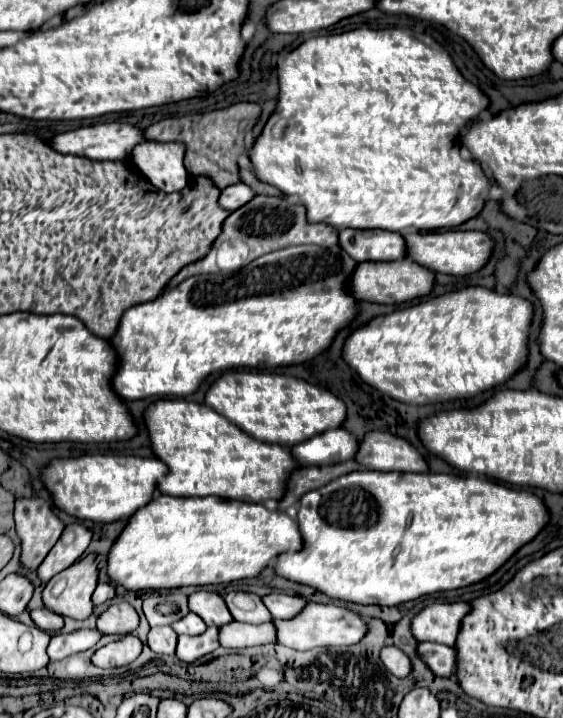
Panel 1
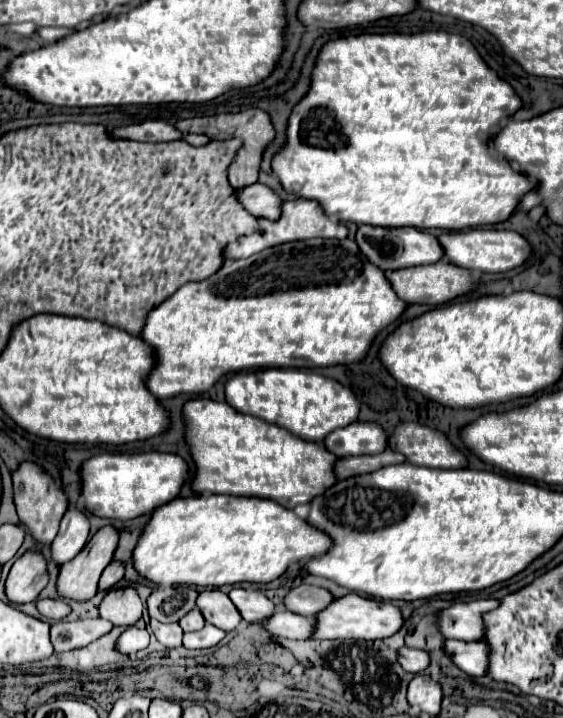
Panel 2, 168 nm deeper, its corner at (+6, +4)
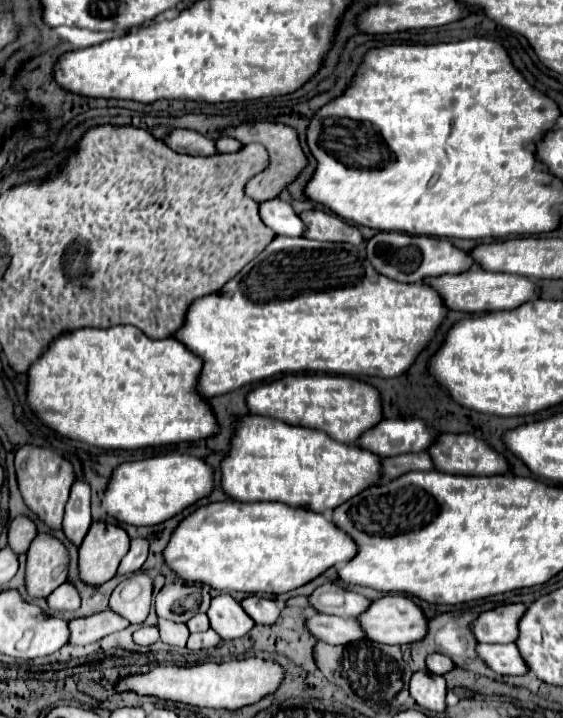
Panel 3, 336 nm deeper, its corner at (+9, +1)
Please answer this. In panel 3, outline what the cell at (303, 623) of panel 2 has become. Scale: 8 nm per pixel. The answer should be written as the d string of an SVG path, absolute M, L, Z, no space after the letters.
M311 614L307 620L311 634L329 644L351 644L365 640L363 626L357 618L341 618L329 614Z

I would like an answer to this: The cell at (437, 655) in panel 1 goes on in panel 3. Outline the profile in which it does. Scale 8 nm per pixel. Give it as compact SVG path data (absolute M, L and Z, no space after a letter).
M479 644L479 656L487 666L499 674L527 674L529 666L525 664L517 644Z

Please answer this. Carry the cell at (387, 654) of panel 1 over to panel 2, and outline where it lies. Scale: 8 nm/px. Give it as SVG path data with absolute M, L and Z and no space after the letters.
M402 647L402 649L398 649L398 663L402 665L402 669L406 673L420 673L420 671L424 671L428 667L430 657L428 657L426 651Z

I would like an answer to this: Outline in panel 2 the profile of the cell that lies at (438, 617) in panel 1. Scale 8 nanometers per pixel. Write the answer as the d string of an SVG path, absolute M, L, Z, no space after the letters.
M474 599L468 603L452 603L450 607L438 611L436 625L442 637L460 641L480 641L482 639L482 613L492 611L498 599Z

